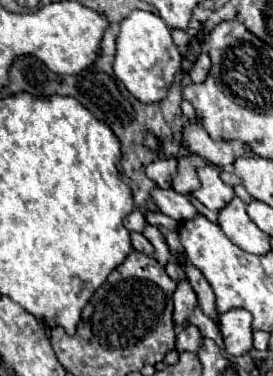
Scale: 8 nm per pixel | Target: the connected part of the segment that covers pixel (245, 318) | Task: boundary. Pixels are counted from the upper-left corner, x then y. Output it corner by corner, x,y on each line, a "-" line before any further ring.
231,309
219,315
221,335
225,341
225,349
229,355
245,355
253,349
253,329
251,329
251,313
245,309

